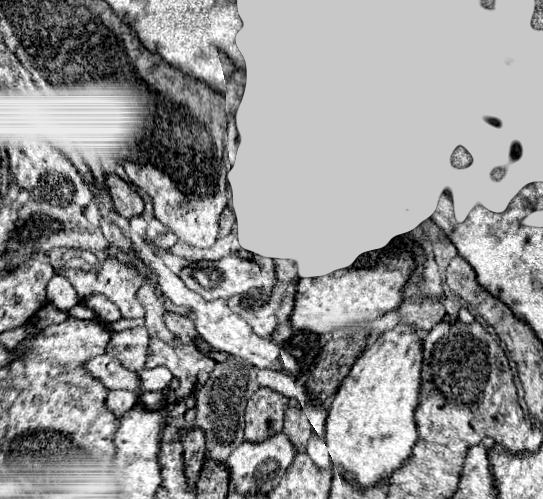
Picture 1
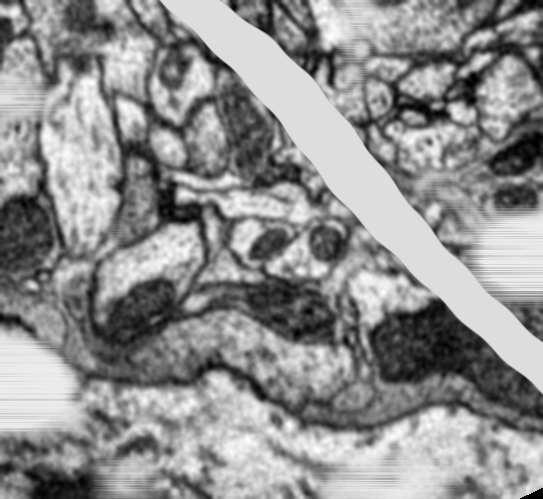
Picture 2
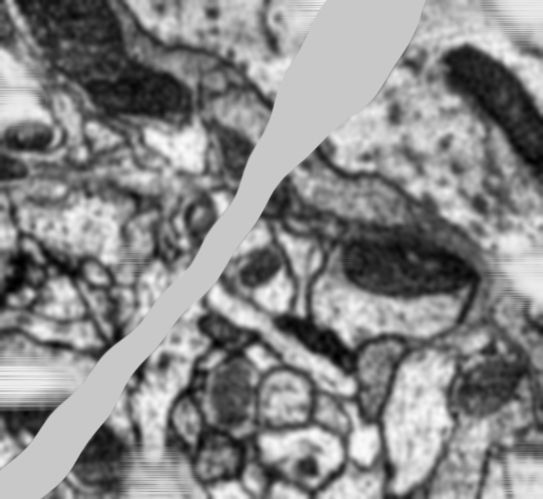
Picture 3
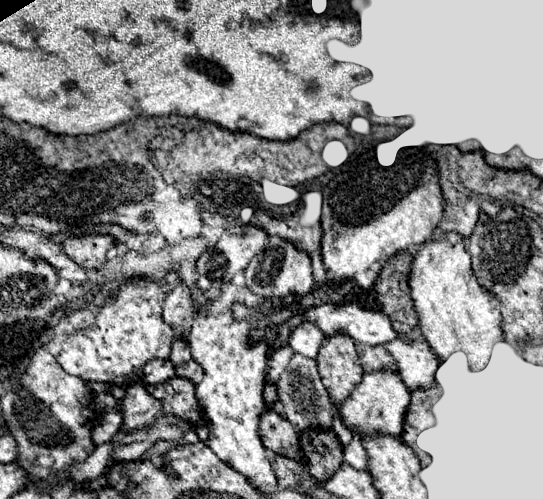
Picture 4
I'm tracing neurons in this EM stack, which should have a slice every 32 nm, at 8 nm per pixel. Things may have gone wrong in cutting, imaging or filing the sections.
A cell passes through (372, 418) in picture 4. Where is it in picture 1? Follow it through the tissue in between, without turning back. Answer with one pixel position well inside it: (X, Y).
(252, 466)

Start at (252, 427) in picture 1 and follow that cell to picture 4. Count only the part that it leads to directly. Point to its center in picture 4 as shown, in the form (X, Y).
(341, 372)

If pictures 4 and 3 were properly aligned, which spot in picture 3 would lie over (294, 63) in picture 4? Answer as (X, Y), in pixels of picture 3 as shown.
(408, 118)

